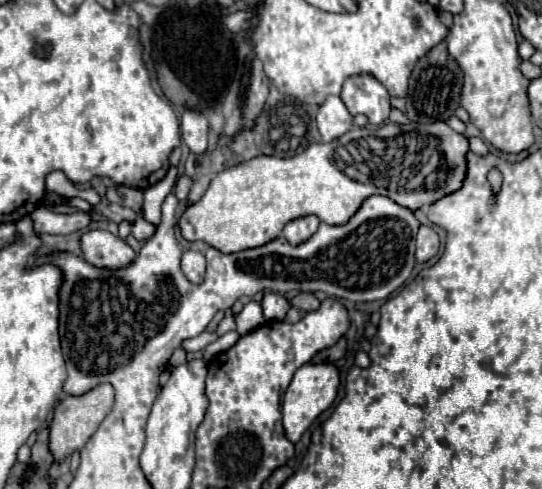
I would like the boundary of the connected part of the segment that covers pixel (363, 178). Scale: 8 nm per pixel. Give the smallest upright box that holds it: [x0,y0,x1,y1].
[180,121,468,253]

